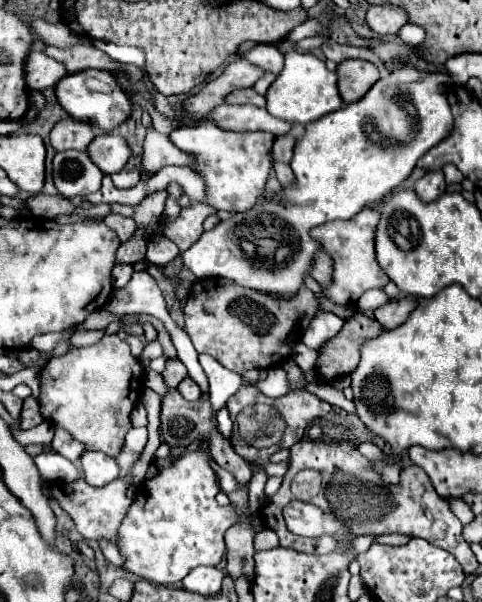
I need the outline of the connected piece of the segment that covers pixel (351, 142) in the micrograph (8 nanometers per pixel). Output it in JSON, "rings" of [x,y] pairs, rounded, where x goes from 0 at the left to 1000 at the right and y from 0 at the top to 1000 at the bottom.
{"rings":[[[822,101],[747,168],[635,208],[635,224],[614,234],[610,261],[602,267],[614,291],[614,311],[589,311],[581,334],[539,337],[523,350],[490,354],[481,364],[452,370],[440,384],[423,384],[419,394],[378,420],[382,440],[411,463],[469,460],[494,473],[564,487],[573,493],[610,493],[610,487],[631,473],[631,457],[643,450],[651,420],[664,414],[639,384],[680,367],[726,364],[759,341],[793,331],[855,287],[863,267],[880,254],[934,224],[934,214],[942,214],[942,191],[921,154],[929,141],[938,141],[938,131],[925,118],[888,118],[867,115],[851,101]]]}

